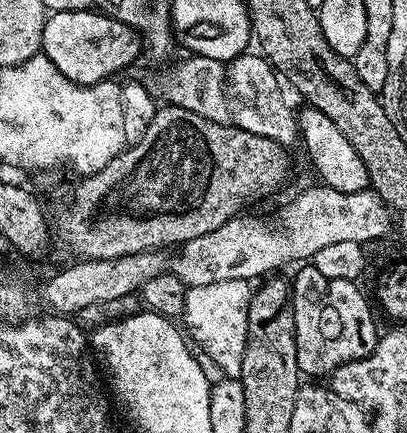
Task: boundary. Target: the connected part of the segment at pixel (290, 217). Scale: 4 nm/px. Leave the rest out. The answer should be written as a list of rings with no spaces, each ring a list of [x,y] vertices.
[[[316,184],[283,205],[274,216],[273,222],[263,216],[235,215],[221,227],[215,228],[213,232],[184,243],[183,252],[172,261],[171,268],[188,287],[219,283],[221,280],[255,280],[255,277],[265,274],[285,262],[295,260],[303,262],[312,259],[317,251],[328,244],[342,240],[367,244],[367,241],[385,235],[391,226],[386,211],[388,212],[388,209],[380,196],[372,191],[363,190],[347,194],[337,192],[332,186]]]

